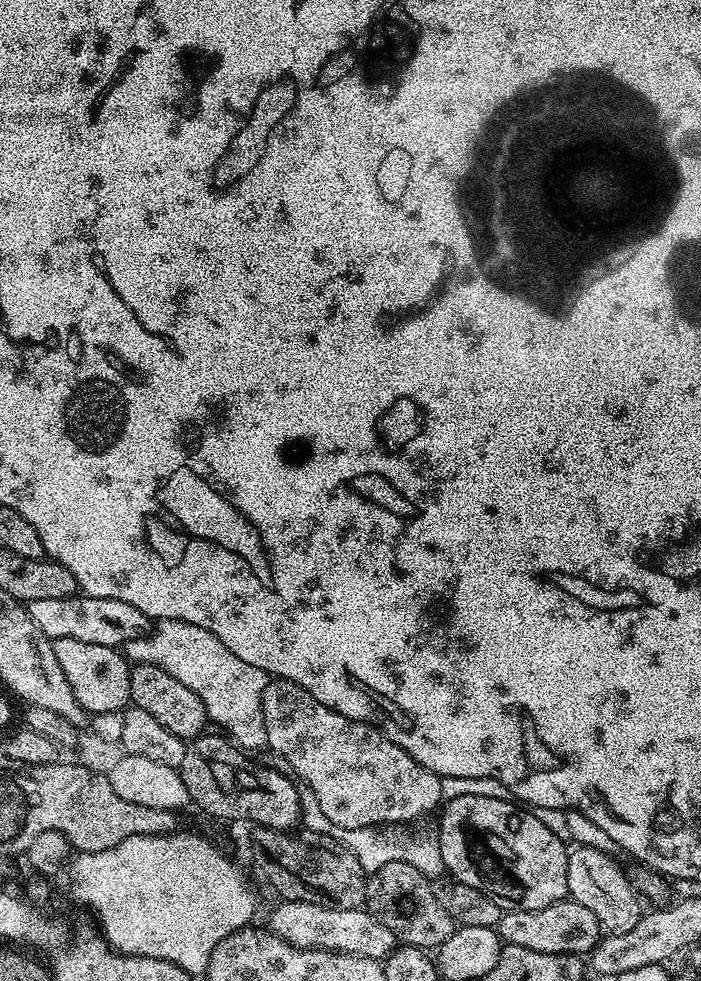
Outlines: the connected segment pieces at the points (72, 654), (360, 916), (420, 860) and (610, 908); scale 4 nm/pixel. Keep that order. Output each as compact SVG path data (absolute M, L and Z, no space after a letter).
M58 638L52 641L54 658L66 674L66 682L74 690L74 698L85 713L123 712L130 704L130 674L132 669L123 651L110 646L94 646L94 642L78 642L78 638Z
M285 900L268 916L267 927L275 936L281 936L287 944L296 948L321 948L327 952L345 952L362 958L383 961L397 948L396 935L367 910L338 910L326 906L314 906L301 900Z
M307 790L300 793L300 814L303 827L306 826L312 832L321 832L324 836L333 836L334 839L341 840L344 843L341 845L356 855L358 862L364 867L365 873L377 872L382 866L386 866L386 862L395 860L410 862L410 866L414 866L414 870L418 870L423 876L429 878L439 877L445 871L440 845L433 837L431 840L428 836L391 836L388 833L391 831L380 828L343 828L330 822L330 818L326 818L326 814L322 814L322 806L318 806L318 798L314 798L314 794Z
M575 848L568 853L566 866L566 882L568 896L574 902L582 902L586 910L598 918L601 929L605 933L617 936L626 934L633 926L638 926L642 915L641 897L633 881L616 865L612 856L607 856L600 848Z

